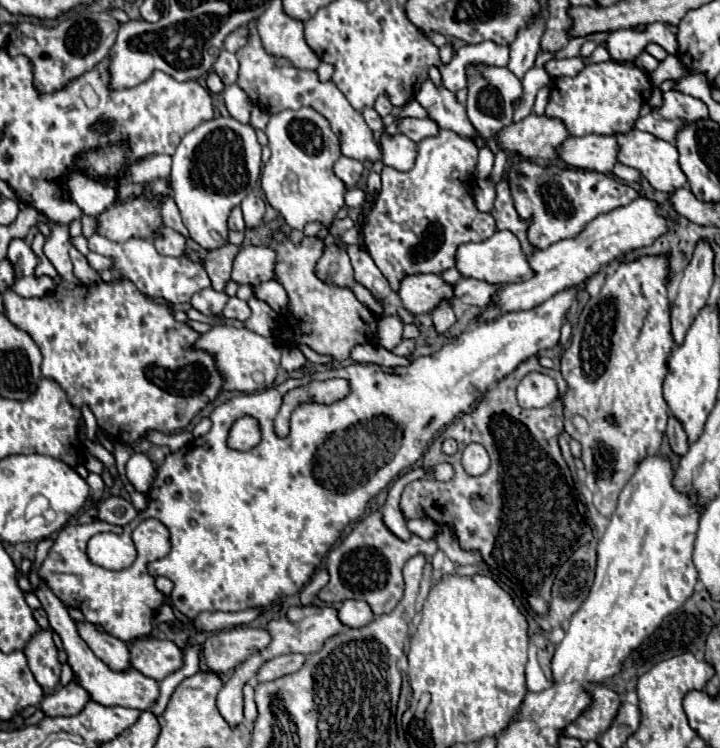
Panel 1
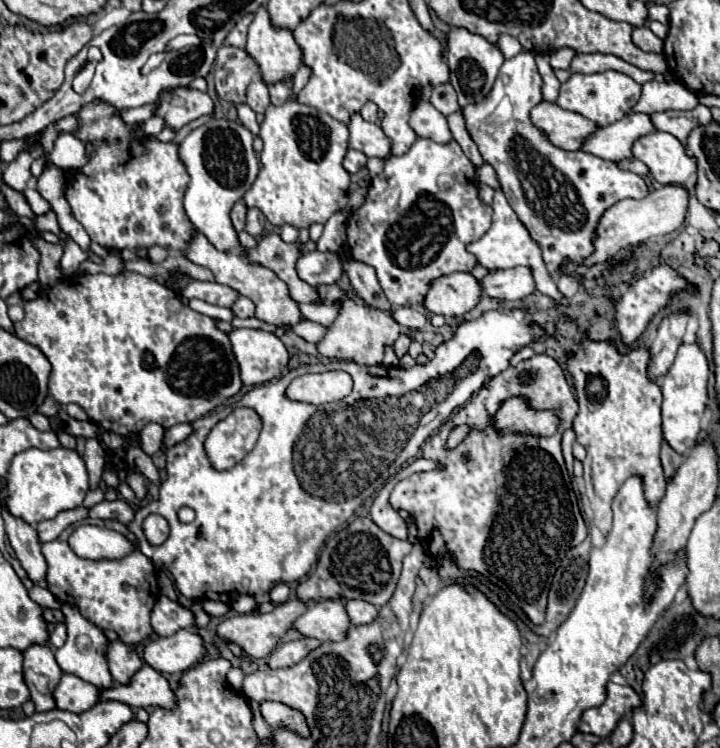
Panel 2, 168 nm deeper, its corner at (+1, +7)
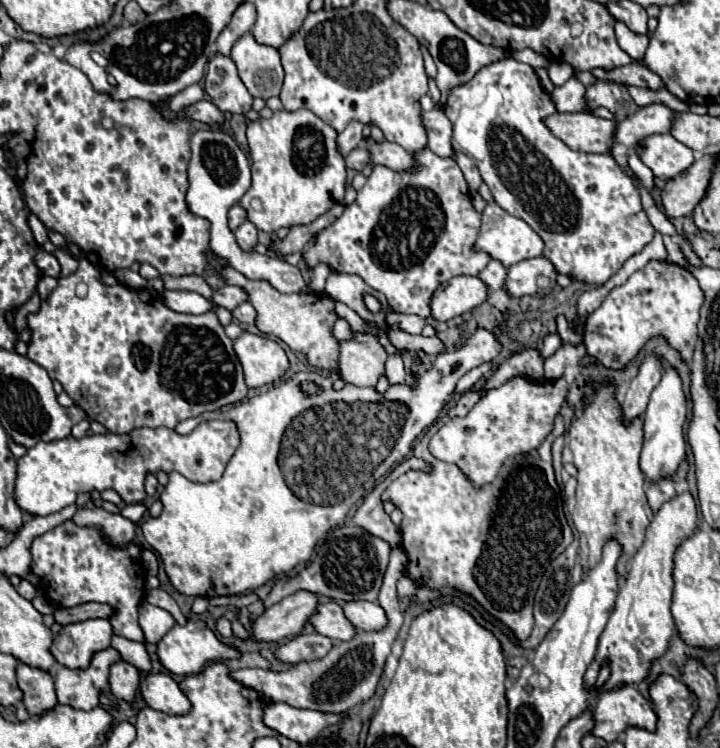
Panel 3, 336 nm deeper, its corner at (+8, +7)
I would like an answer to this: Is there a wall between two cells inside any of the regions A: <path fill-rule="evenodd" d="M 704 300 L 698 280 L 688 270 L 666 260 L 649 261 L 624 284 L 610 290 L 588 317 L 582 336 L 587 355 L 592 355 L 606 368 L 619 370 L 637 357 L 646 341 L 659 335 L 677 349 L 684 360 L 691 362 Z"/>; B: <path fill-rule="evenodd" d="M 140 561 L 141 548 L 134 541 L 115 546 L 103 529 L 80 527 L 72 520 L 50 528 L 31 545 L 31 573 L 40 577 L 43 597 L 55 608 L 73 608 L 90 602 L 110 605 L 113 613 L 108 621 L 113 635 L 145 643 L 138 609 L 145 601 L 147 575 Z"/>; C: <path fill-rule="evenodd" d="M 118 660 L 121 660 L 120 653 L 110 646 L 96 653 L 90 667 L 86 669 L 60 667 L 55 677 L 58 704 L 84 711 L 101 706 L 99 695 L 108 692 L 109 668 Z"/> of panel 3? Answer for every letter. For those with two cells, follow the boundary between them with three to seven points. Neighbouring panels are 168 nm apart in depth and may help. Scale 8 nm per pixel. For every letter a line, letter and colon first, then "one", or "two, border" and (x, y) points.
A: one
B: one
C: one

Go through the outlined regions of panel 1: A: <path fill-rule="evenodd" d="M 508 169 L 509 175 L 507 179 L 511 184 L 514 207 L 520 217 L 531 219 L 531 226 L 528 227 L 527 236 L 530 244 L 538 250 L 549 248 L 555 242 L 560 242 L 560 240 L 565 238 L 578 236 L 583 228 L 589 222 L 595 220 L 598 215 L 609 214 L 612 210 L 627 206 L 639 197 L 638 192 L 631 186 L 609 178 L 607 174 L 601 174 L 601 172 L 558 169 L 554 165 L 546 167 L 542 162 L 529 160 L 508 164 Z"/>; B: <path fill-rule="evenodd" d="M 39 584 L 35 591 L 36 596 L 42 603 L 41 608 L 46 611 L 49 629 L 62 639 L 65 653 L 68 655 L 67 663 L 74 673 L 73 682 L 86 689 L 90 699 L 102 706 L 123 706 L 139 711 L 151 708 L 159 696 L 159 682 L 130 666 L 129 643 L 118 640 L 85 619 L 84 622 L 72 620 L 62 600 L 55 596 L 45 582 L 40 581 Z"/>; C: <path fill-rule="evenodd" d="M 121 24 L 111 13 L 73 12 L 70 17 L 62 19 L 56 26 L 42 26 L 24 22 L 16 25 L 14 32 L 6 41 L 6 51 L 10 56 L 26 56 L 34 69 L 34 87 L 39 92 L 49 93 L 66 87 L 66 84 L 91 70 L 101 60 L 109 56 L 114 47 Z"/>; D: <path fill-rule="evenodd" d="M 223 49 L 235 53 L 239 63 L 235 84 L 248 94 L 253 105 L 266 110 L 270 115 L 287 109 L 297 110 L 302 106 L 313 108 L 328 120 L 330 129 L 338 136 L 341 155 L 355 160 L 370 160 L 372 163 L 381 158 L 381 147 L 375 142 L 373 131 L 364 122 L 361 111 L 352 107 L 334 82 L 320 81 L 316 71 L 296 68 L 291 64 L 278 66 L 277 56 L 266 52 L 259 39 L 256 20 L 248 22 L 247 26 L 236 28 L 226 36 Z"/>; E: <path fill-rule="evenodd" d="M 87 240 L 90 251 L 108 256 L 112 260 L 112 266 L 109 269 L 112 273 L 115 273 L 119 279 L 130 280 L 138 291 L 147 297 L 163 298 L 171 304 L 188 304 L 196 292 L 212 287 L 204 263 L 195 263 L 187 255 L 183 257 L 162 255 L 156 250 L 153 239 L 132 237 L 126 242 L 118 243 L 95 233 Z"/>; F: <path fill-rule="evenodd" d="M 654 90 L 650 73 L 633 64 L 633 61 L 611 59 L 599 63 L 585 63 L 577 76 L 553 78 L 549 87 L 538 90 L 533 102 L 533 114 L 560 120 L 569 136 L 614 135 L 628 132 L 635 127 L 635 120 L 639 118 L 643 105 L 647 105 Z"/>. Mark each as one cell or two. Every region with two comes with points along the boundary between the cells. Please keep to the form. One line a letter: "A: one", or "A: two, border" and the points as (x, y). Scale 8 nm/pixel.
A: one
B: two, border (77, 622), (75, 626), (78, 635), (95, 655), (113, 669), (120, 670), (131, 667)
C: one
D: two, border (246, 26), (248, 32), (247, 42), (234, 52)
E: one
F: two, border (550, 86), (549, 98), (544, 108), (545, 114)

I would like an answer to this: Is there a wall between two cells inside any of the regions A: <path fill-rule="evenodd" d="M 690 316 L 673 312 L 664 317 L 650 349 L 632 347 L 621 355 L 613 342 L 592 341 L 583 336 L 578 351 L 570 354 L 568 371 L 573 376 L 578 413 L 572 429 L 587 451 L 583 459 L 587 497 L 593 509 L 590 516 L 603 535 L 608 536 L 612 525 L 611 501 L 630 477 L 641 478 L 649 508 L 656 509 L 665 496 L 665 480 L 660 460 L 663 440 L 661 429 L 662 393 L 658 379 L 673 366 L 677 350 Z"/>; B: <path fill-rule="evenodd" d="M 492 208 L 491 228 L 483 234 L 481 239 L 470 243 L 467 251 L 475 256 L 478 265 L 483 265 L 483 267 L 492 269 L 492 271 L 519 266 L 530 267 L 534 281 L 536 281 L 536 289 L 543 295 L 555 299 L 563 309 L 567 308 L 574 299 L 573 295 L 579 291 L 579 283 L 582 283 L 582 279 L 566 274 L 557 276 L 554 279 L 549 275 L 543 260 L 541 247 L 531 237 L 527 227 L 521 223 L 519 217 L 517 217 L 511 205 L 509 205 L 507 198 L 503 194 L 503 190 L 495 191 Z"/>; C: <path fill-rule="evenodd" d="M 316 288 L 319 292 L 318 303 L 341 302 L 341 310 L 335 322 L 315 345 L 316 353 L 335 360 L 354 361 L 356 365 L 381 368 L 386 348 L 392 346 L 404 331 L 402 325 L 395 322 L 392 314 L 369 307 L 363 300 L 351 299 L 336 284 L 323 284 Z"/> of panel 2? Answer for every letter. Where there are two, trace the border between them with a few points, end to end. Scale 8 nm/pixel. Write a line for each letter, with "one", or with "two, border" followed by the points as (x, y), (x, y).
A: two, border (648, 349), (647, 375), (657, 382)
B: two, border (555, 279), (558, 290), (564, 296), (572, 299)
C: one

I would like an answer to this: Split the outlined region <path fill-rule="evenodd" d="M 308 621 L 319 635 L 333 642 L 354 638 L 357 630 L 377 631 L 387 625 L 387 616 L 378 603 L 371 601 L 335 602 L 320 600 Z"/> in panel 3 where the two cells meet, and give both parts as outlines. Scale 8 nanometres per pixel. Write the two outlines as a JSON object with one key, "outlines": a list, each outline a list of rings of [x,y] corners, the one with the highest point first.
{"outlines":[[[[320,600],[308,621],[316,633],[332,639],[334,643],[350,641],[357,633],[354,625],[346,620],[342,603],[335,600]]],[[[358,600],[343,602],[342,606],[346,620],[357,630],[377,631],[387,625],[387,616],[378,603]]]]}

